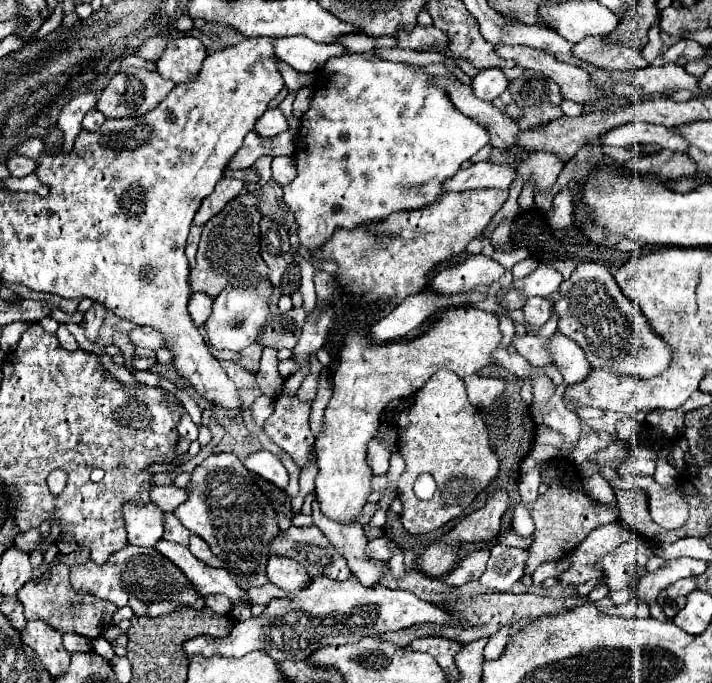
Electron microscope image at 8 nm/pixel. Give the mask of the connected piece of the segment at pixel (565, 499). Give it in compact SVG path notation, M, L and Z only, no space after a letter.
M550 485L546 493L538 495L538 499L530 505L530 515L534 519L536 531L534 531L534 541L528 547L528 559L526 559L526 575L532 575L536 571L536 567L544 561L560 561L566 555L570 555L570 551L582 543L590 531L612 523L618 515L618 511L608 509L606 505L596 505L592 503L584 493L568 489L566 485Z

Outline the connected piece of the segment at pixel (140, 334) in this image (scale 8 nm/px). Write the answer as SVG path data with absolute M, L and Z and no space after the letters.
M138 327L130 333L132 337L132 343L136 347L146 347L150 351L156 351L156 349L162 349L166 345L166 337L164 333L160 333L158 329L154 327Z

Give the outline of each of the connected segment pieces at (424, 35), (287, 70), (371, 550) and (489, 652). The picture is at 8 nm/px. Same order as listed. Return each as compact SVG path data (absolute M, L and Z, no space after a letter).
M420 25L412 33L400 31L400 35L398 35L398 47L402 47L402 49L422 49L426 45L446 47L448 37L436 27L420 27Z
M278 61L278 71L280 71L280 75L282 75L282 79L284 79L286 87L288 87L288 91L296 91L296 89L300 89L300 87L302 87L300 73L298 73L298 71L294 71L288 63Z
M378 537L378 539L372 539L366 547L368 555L372 559L380 559L380 561L388 561L390 559L390 551L388 551L388 537Z
M508 627L500 629L496 635L492 635L488 639L483 655L485 660L496 660L500 657L506 647L506 641L508 641Z

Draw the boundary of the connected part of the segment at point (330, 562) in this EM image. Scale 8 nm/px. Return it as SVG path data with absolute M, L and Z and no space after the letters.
M314 525L290 527L284 533L276 535L268 543L268 555L272 553L298 561L312 577L328 575L332 579L346 579L346 575L352 575L346 559L328 543L322 531Z

